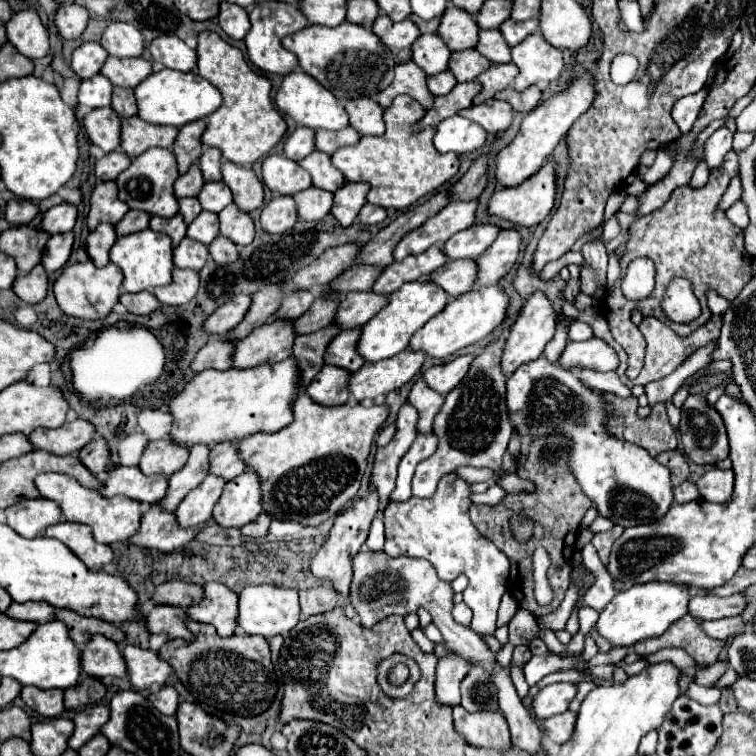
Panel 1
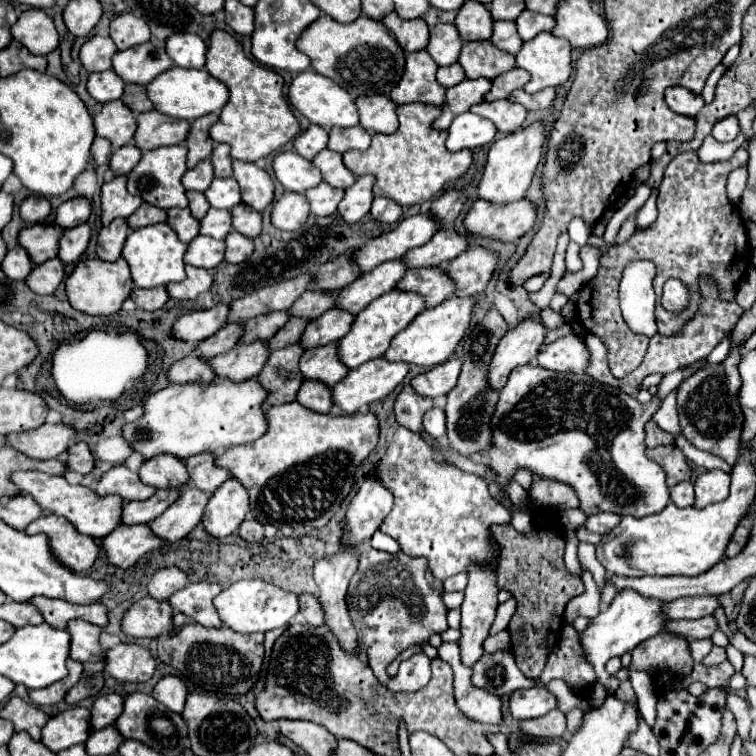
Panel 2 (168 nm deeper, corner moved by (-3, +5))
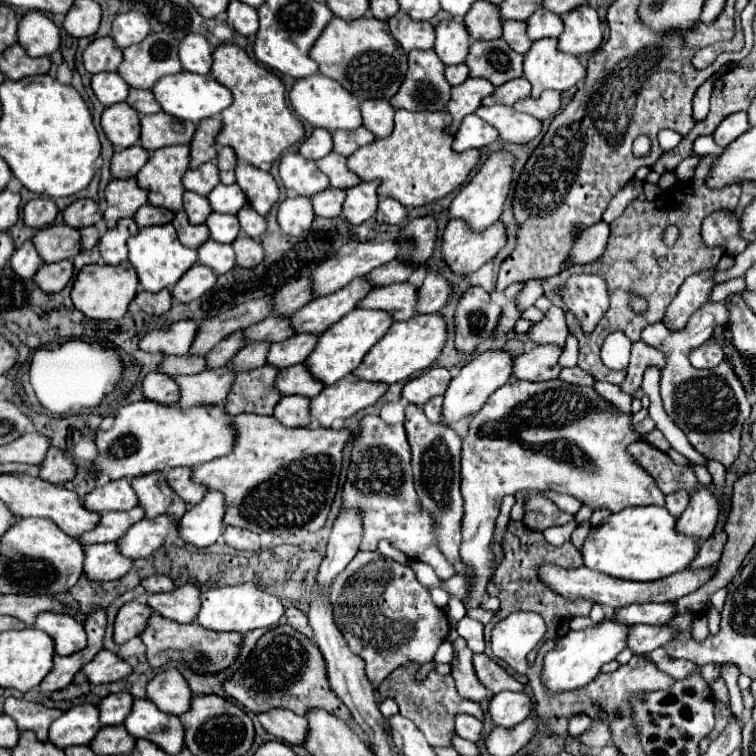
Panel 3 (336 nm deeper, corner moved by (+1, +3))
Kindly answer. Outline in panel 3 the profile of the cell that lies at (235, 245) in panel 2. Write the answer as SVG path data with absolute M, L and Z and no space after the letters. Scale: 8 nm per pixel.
M240 235L232 243L234 253L236 253L236 265L238 267L256 267L260 259L264 257L264 251L256 239L248 239L246 235Z

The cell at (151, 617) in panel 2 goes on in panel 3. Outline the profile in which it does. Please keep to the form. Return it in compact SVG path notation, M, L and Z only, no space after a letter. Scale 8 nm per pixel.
M130 601L122 605L114 623L114 641L120 645L140 635L148 625L150 615L152 615L152 609L146 603Z

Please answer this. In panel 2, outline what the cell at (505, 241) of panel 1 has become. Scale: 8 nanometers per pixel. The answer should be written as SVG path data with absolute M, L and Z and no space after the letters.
M472 247L466 249L460 257L448 261L444 271L456 285L456 297L472 297L480 295L490 281L496 267L496 255L488 249Z

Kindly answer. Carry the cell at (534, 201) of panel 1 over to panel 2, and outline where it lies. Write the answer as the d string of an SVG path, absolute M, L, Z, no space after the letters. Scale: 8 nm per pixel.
M520 199L510 205L492 205L488 201L474 201L464 227L468 233L496 239L502 243L516 243L526 235L536 221L536 207L528 199Z

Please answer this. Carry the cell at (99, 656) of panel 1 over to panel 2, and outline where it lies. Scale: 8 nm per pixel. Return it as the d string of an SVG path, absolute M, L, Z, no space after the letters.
M76 619L68 623L66 631L70 633L70 657L74 661L88 663L104 659L104 649L100 647L102 629L98 625Z

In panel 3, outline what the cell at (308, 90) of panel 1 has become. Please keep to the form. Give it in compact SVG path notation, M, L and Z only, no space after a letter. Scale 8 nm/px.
M320 73L296 81L288 97L290 97L290 105L296 111L296 115L300 119L308 121L314 127L322 127L322 129L328 129L328 131L334 131L334 129L348 129L348 131L352 131L352 129L362 125L360 105L356 101L356 97L352 97L334 79L328 79L328 77L320 75Z

